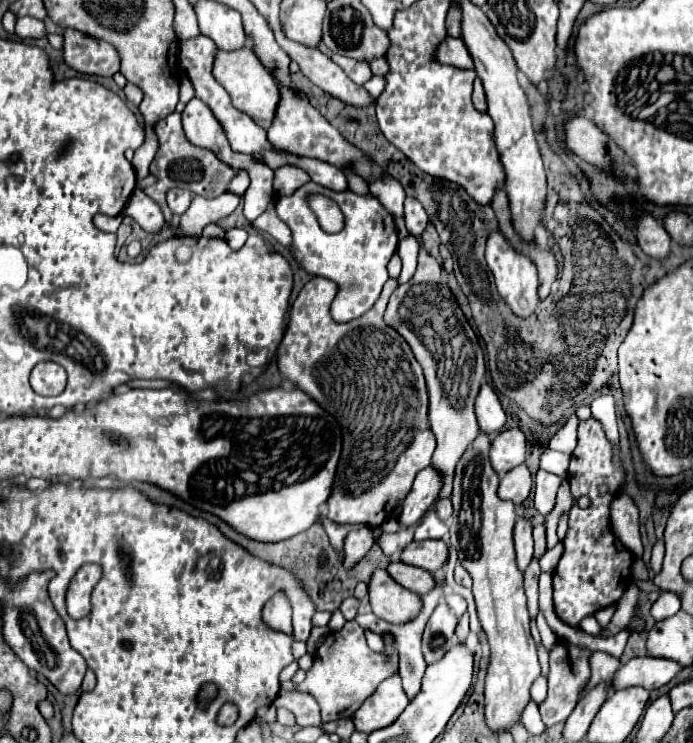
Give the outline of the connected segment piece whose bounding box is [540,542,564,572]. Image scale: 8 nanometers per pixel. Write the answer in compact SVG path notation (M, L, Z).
M558 542L552 550L548 550L548 552L540 558L540 566L542 566L542 570L544 570L544 572L552 572L552 570L556 568L556 564L558 564L562 552L564 552L564 546L562 546L560 542Z

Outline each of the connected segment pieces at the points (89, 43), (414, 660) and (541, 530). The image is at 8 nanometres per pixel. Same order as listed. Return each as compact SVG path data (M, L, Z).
M64 30L64 62L82 72L98 76L114 76L120 70L118 50L104 40L96 40L78 30Z
M432 572L432 576L434 576L436 586L434 586L428 594L420 596L420 600L422 600L422 608L420 608L418 616L412 618L410 622L406 622L406 624L388 624L388 622L384 622L384 620L376 618L372 612L370 612L370 614L358 614L358 616L356 616L356 622L358 622L362 628L372 630L374 634L380 634L380 636L384 636L384 634L392 634L394 648L396 648L398 658L400 658L400 678L402 678L402 686L404 686L404 692L408 694L408 698L410 698L410 696L416 696L416 692L418 692L418 688L420 688L420 680L422 680L422 676L424 676L424 668L426 668L426 662L424 662L424 656L422 656L422 648L420 648L422 632L424 632L424 626L426 626L426 622L428 622L432 610L438 606L440 598L444 596L444 586L446 586L444 576L442 576L440 572Z
M544 524L534 526L534 556L540 558L546 552L546 528Z

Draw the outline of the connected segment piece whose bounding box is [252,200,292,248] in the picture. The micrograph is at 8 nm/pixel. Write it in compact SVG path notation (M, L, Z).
M274 200L268 204L268 208L264 210L264 214L262 214L252 226L258 228L258 230L264 230L264 232L268 232L268 234L272 234L282 246L292 248L292 232L290 232L290 228L278 218L278 214L276 214L276 202L274 202Z

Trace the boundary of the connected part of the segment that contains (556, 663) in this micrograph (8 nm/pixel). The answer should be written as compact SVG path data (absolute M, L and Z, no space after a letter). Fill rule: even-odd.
M558 638L558 642L552 646L552 650L550 650L550 672L548 672L548 678L550 678L548 680L548 696L546 696L544 702L538 704L542 722L546 726L566 722L566 718L572 714L572 710L574 710L574 706L580 698L580 692L584 690L584 686L590 680L590 656L592 656L592 650L570 644L564 638Z

